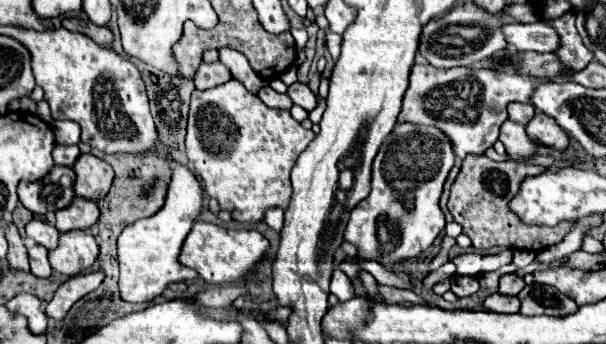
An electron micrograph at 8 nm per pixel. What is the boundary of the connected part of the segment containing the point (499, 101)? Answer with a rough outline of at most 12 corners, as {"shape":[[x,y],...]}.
{"shape":[[412,66],[398,122],[440,128],[456,156],[498,140],[508,102],[548,78]]}

